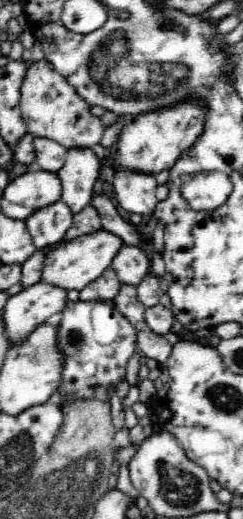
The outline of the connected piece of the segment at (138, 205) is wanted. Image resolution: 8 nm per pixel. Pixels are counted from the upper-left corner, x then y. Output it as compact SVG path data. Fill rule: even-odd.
M122 169L120 173L115 173L112 185L117 207L136 215L153 215L159 203L154 175L128 173Z

